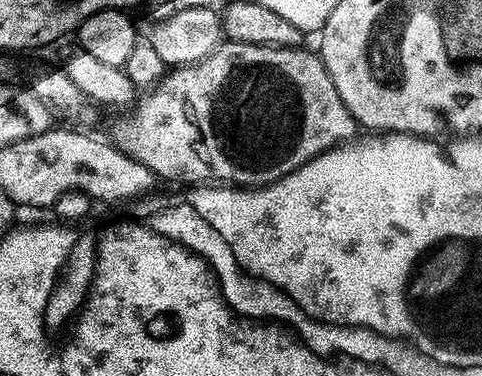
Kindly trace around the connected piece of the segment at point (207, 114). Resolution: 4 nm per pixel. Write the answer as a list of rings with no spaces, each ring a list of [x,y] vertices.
[[[226,41],[206,62],[173,68],[136,103],[130,118],[113,130],[111,141],[139,160],[158,179],[189,184],[232,184],[260,188],[294,174],[313,158],[348,143],[359,127],[343,104],[324,62],[306,48],[256,46]]]

